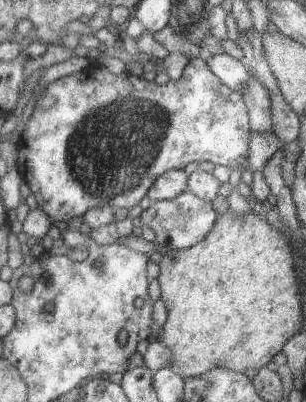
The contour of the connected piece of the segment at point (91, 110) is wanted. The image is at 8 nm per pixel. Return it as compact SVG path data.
M204 55L198 58L188 59L183 66L181 77L175 81L168 81L166 85L159 86L154 81L147 82L140 75L123 72L114 74L101 64L88 66L83 71L72 73L71 75L60 77L48 85L41 100L34 105L34 111L30 119L24 126L22 136L17 143L16 166L23 174L25 182L32 190L38 200L38 206L50 215L53 222L70 222L76 216L84 216L90 209L106 205L114 205L122 212L125 209L133 209L140 204L140 200L148 195L153 188L158 177L168 169L182 169L188 162L196 161L200 163L204 160L212 164L221 164L230 171L238 168L240 172L249 170L246 160L248 154L248 139L251 130L249 129L249 116L240 91L233 91L209 69L205 62Z

